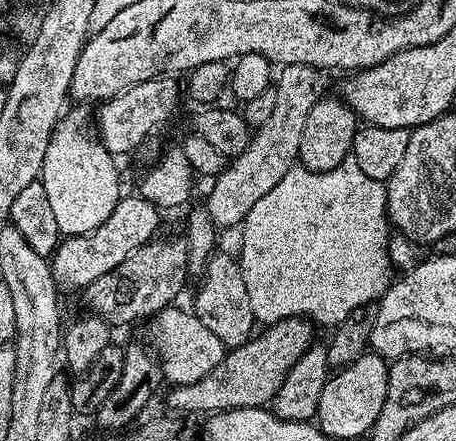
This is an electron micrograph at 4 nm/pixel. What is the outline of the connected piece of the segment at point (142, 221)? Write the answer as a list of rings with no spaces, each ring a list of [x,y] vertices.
[[[123,195],[119,198],[116,209],[109,215],[107,221],[101,223],[95,230],[87,234],[64,236],[59,246],[49,258],[51,274],[60,290],[76,289],[82,291],[93,279],[105,275],[105,271],[113,271],[133,251],[137,251],[156,236],[159,229],[160,210],[152,201],[147,201],[138,195]]]

